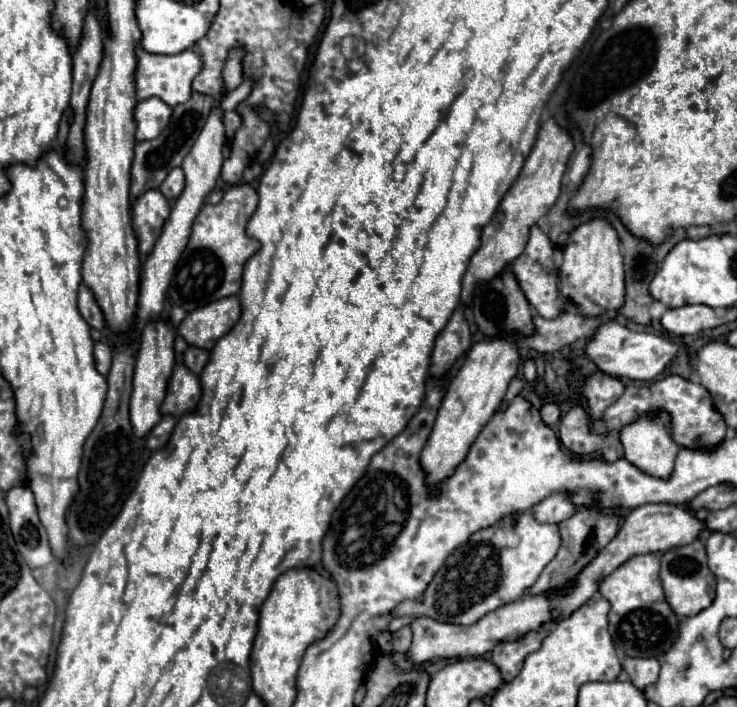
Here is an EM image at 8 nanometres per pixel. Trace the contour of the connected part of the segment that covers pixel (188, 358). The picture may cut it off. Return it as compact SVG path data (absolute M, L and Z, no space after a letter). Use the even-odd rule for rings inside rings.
M189 346L189 348L185 350L183 358L185 358L185 366L187 366L193 374L199 376L199 374L203 372L205 364L209 362L209 352L207 352L207 350L201 350L201 348L195 348L195 346Z

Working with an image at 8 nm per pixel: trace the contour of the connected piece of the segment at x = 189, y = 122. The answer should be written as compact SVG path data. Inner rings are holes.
M195 92L185 104L177 104L173 108L173 116L171 116L169 126L155 140L137 142L135 158L133 158L133 166L131 166L131 198L141 196L145 190L159 188L159 184L165 180L165 176L171 172L171 168L181 166L183 158L191 150L199 132L203 130L207 118L209 118L209 112L213 108L217 108L217 106L213 106L215 100L219 100L219 98L203 96L203 94Z

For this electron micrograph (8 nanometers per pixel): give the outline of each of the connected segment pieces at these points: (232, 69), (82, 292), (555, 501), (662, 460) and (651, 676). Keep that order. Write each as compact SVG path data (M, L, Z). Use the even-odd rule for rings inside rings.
M235 48L231 50L231 56L227 60L227 66L223 70L223 78L225 78L225 88L227 92L237 88L243 82L243 68L241 68L241 58L243 58L243 50Z
M85 284L79 286L79 298L77 298L77 302L79 302L79 312L81 312L81 316L85 318L85 322L87 322L91 328L103 330L105 322L103 322L101 308L97 306L91 290L89 290Z
M563 494L549 496L547 500L533 508L533 516L539 524L559 524L567 520L571 512L575 512L575 504L571 504L571 500L565 498Z
M655 410L655 414L643 414L635 422L627 424L619 432L619 440L625 448L625 458L641 468L643 472L657 476L657 478L669 478L673 472L673 462L679 452L679 444L671 438L671 418L665 410Z
M643 658L643 660L625 660L623 662L629 680L639 688L645 690L647 686L655 684L659 678L659 662L655 658Z

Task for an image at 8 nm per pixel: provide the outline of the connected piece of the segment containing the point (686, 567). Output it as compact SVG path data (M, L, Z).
M695 540L687 546L667 550L661 556L661 582L663 582L667 602L677 616L683 616L683 618L695 616L701 610L709 608L715 598L715 576L707 566L707 554L705 554L703 542Z

